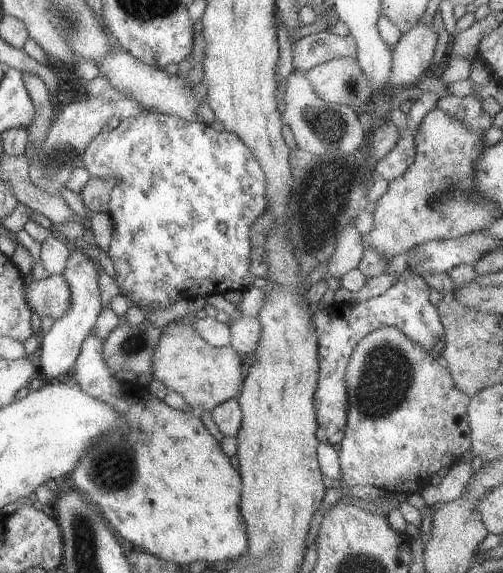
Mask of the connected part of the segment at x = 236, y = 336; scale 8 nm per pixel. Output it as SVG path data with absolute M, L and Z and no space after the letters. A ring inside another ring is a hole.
M243 314L240 319L233 318L229 326L232 348L243 356L253 354L262 334L261 320Z

